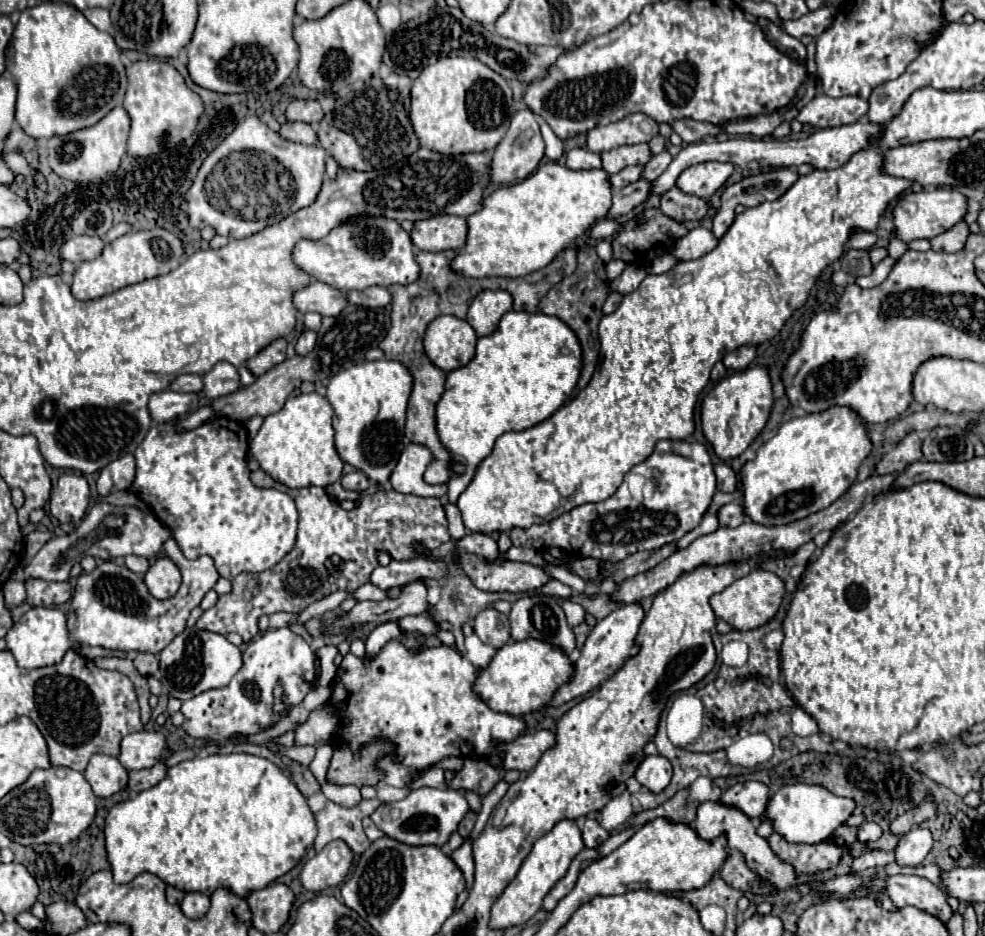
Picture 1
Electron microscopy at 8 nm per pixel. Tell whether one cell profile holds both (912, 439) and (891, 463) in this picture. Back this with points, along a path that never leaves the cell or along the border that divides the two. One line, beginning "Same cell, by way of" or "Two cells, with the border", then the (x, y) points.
Same cell, by way of (902, 451)

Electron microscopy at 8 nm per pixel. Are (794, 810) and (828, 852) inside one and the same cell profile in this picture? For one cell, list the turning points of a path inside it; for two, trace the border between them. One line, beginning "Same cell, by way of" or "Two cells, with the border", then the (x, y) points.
Two cells, with the border (775, 831), (778, 834), (780, 834), (780, 836), (783, 836), (786, 840), (788, 840), (788, 842), (791, 843), (820, 844), (821, 841), (830, 839)

